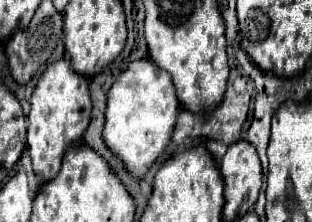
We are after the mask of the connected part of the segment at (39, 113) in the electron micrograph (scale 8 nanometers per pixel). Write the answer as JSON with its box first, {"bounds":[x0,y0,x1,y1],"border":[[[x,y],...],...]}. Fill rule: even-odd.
{"bounds":[27,58,91,182],"border":[[[69,58],[51,62],[33,90],[31,112],[27,116],[29,120],[27,150],[33,160],[33,170],[43,182],[49,182],[57,176],[67,146],[79,144],[83,140],[83,134],[89,126],[89,118],[91,118],[89,80],[71,68]]]}

